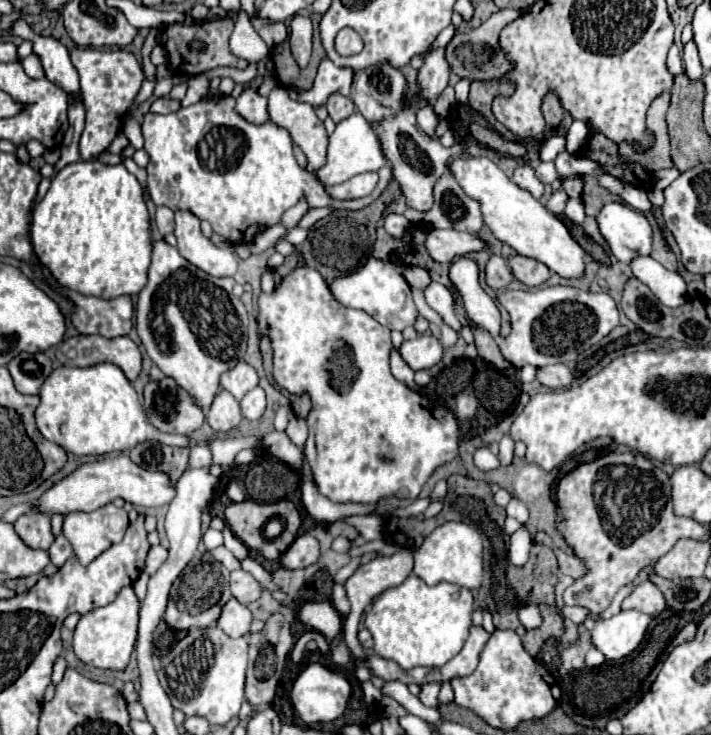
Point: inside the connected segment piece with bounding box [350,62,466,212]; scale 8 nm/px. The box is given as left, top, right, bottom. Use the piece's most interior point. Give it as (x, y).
(418, 161)

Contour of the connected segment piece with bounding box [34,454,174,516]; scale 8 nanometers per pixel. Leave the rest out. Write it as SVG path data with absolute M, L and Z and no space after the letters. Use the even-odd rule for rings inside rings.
M128 454L108 456L94 462L86 462L78 466L72 474L58 480L52 488L48 488L34 504L34 512L40 514L72 514L72 512L92 512L116 498L124 498L126 502L134 506L164 506L172 502L174 486L170 484L170 478L160 472L148 472L140 466L136 466Z

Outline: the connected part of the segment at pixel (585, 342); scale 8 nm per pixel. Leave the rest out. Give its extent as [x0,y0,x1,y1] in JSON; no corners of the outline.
[494,286,620,368]

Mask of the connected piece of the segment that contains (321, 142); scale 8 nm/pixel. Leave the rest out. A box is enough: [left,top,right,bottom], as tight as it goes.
[268,86,329,176]

